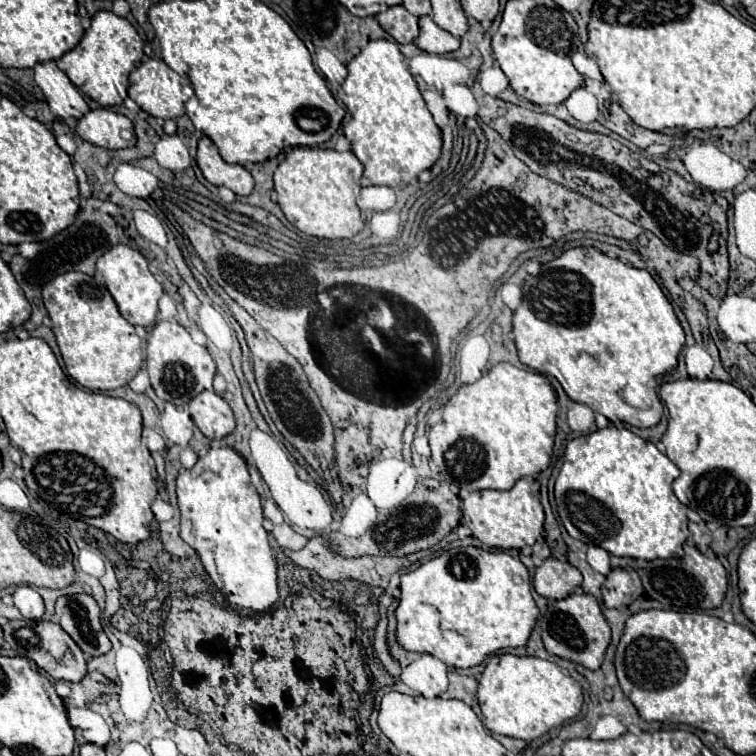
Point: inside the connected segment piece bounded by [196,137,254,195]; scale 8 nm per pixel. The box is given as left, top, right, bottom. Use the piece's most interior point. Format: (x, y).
(235, 177)

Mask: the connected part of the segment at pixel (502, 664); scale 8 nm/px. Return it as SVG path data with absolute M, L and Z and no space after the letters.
M492 655L486 663L486 669L478 681L478 703L484 715L484 725L498 735L516 737L524 741L532 741L544 733L548 733L554 727L560 727L562 723L574 719L582 711L582 687L578 681L574 681L570 675L564 675L562 669L546 659L538 657L518 657L518 655Z

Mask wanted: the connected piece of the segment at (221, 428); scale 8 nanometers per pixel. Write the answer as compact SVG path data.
M202 391L190 401L190 415L208 439L222 439L236 427L230 405L214 391Z

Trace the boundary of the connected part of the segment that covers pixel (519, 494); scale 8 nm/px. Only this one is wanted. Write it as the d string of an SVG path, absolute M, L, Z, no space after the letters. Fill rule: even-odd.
M520 479L508 491L472 491L462 501L462 523L488 547L522 549L526 545L532 545L542 533L544 509L530 483L526 479Z

